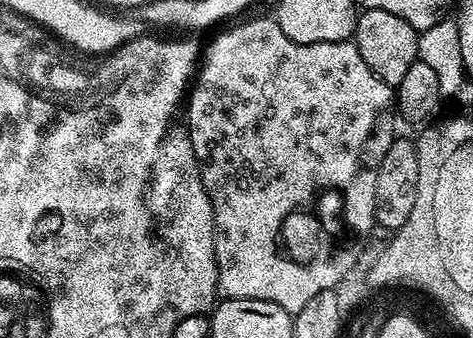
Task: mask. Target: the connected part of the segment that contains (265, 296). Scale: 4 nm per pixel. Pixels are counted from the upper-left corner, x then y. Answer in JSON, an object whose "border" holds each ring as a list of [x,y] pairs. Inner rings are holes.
{"border":[[[277,19],[250,20],[222,32],[207,48],[200,60],[196,79],[188,92],[188,103],[184,108],[184,123],[190,134],[192,150],[198,159],[198,169],[204,182],[204,190],[214,211],[214,253],[218,267],[218,296],[228,300],[263,300],[276,302],[288,313],[301,310],[308,298],[316,298],[329,288],[337,289],[346,275],[355,271],[361,248],[375,226],[374,199],[376,198],[376,174],[388,146],[396,139],[396,92],[385,84],[360,58],[360,50],[353,39],[340,42],[292,42],[284,30],[280,30]]]}

